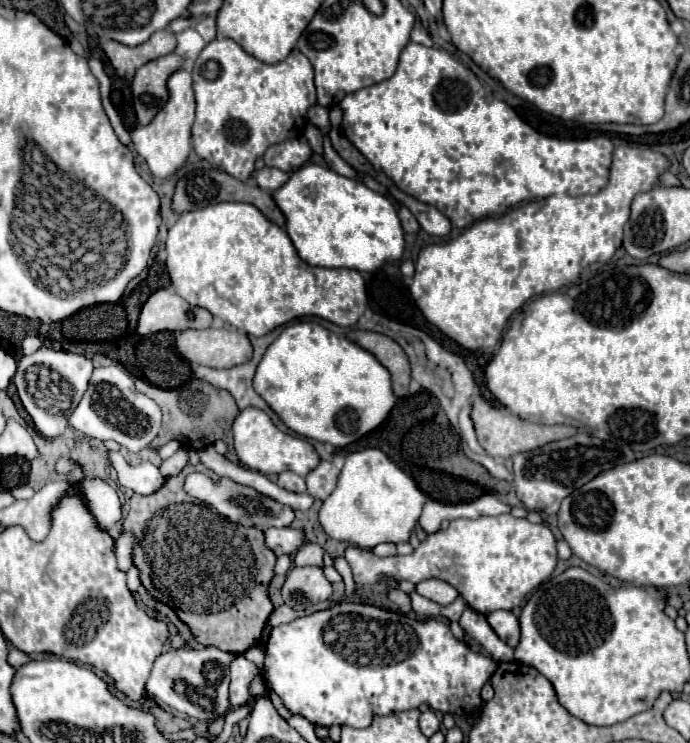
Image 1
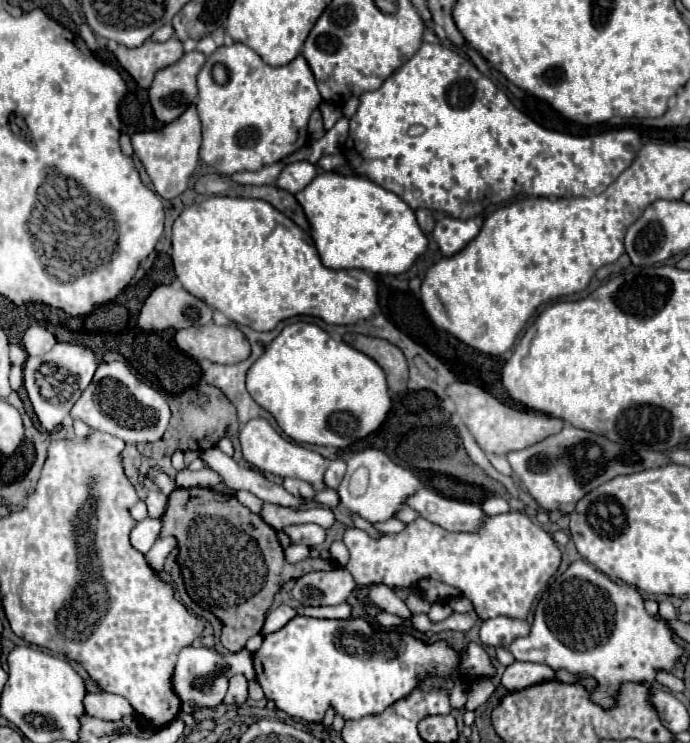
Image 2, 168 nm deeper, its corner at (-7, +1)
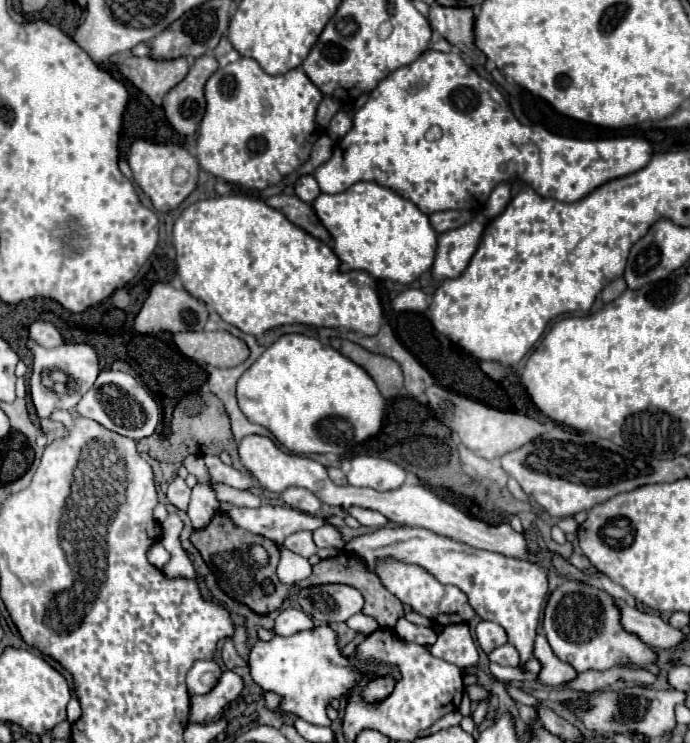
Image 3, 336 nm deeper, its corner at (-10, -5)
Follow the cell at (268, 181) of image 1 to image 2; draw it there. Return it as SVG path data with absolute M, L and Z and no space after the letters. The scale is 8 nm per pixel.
M293 162L293 164L287 164L283 168L283 172L279 174L279 180L277 180L277 186L287 190L287 192L301 192L313 178L317 176L317 168L311 164L311 162Z

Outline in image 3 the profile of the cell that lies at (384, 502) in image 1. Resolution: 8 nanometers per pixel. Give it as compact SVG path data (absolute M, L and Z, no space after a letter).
M354 456L348 480L350 486L366 486L374 488L376 492L390 492L406 482L406 470L384 458Z

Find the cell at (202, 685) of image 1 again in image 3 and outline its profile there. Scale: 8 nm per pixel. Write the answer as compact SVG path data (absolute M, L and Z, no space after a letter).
M196 660L186 674L188 694L208 694L220 680L222 668L214 660Z

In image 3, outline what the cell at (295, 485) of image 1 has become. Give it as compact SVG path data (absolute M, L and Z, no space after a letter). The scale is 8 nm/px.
M286 488L282 494L280 494L282 502L286 502L288 506L292 508L298 508L306 514L316 514L318 508L320 508L320 500L306 488Z

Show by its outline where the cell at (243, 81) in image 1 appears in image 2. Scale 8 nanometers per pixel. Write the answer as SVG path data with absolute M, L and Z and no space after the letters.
M231 44L221 46L213 52L205 66L197 76L199 98L197 98L197 114L201 120L201 134L203 142L199 148L199 158L213 166L219 174L235 174L241 170L257 172L267 164L275 164L289 154L301 150L309 142L307 122L311 112L321 104L321 94L317 92L317 84L313 78L307 60L299 54L287 66L273 68L265 64L249 46L245 44Z

